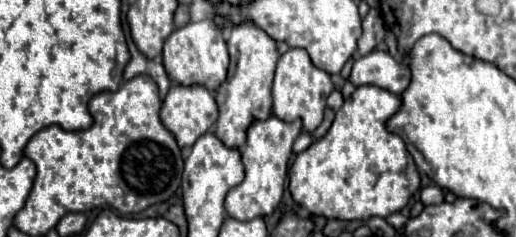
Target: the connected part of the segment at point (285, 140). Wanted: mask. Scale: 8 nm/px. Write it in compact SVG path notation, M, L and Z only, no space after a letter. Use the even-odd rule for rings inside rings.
M269 115L265 121L253 121L247 129L247 141L241 147L243 165L245 165L245 179L243 183L235 185L225 197L225 209L229 217L239 221L249 221L251 217L265 217L273 213L279 205L285 189L285 177L289 169L289 157L293 141L299 137L303 125L301 121L283 121L275 115Z

